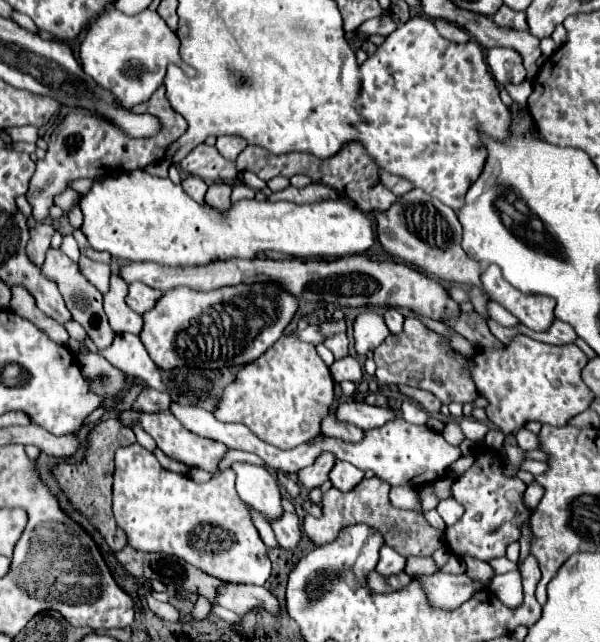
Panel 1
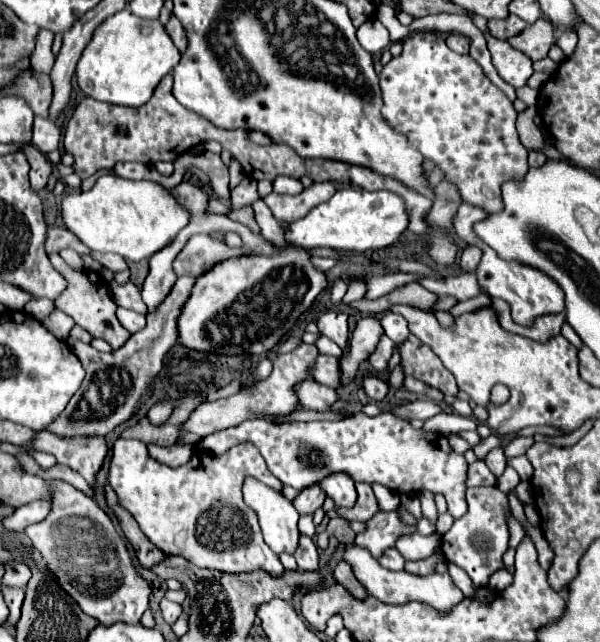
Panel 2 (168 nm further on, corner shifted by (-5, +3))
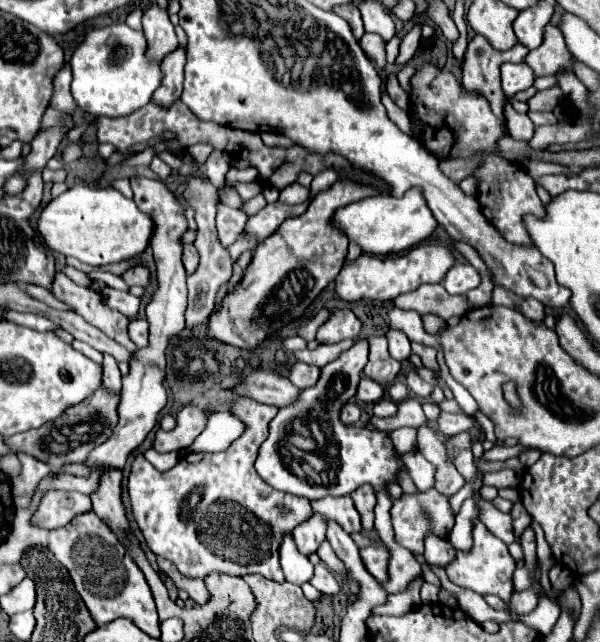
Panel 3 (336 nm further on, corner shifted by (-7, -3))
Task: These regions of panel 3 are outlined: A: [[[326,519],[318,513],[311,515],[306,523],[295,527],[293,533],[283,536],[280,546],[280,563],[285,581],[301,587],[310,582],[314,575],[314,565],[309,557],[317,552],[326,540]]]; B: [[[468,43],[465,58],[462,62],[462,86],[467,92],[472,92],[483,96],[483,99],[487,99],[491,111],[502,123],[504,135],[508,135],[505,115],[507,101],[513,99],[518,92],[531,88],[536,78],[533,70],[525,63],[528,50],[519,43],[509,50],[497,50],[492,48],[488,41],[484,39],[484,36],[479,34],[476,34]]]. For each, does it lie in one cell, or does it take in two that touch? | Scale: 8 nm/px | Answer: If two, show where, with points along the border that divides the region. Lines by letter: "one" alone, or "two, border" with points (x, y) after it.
A: two, border (292, 533), (296, 549), (308, 557)
B: two, border (524, 61), (506, 62), (499, 69), (501, 88), (509, 99)

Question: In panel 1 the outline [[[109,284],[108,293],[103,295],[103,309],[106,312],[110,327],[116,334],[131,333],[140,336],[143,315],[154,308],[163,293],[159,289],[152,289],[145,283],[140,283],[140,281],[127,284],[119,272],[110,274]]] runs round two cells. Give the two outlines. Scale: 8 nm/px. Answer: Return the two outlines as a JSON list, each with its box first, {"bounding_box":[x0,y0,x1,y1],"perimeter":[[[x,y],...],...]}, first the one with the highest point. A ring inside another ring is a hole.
[{"bounding_box":[103,272,143,336],"perimeter":[[[119,272],[110,274],[109,284],[108,293],[103,295],[103,309],[106,312],[110,327],[112,327],[116,334],[131,333],[140,336],[143,326],[143,316],[132,311],[132,308],[127,305],[125,298],[128,293],[128,284],[124,282]]]},{"bounding_box":[125,281,163,316],"perimeter":[[[135,281],[128,284],[128,293],[125,300],[128,307],[132,308],[132,311],[143,316],[147,311],[154,308],[154,305],[156,305],[162,295],[163,293],[159,289],[152,289],[145,283]]]}]

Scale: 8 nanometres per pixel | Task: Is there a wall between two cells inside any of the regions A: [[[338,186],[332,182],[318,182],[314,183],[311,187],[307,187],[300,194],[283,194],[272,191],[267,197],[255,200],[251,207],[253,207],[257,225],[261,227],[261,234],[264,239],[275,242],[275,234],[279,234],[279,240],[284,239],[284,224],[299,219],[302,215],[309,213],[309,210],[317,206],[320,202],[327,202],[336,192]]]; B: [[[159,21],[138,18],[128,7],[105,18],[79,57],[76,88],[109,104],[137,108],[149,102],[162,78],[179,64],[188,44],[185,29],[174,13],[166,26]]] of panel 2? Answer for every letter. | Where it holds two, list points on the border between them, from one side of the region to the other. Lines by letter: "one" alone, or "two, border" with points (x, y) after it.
A: two, border (262, 199), (270, 212), (283, 225)
B: two, border (166, 26), (172, 42), (181, 53)

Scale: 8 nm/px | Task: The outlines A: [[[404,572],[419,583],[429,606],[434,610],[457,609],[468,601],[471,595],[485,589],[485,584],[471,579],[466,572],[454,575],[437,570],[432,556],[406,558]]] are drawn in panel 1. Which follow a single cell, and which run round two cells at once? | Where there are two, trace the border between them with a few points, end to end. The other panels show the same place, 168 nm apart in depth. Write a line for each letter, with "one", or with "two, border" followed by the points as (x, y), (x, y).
A: two, border (436, 569), (432, 574), (413, 574), (411, 576)

